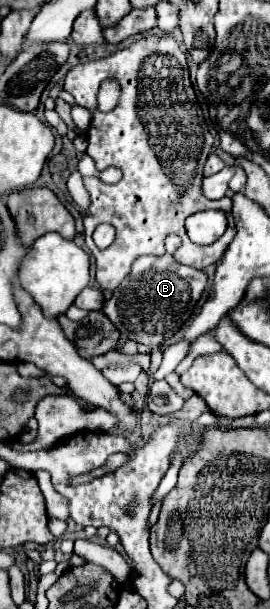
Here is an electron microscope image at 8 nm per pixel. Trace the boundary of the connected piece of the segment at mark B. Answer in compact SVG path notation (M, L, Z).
M172 255L140 257L124 283L104 301L102 311L118 327L122 337L146 343L152 349L168 341L192 315L202 291L206 287L204 271L184 267L174 261Z

